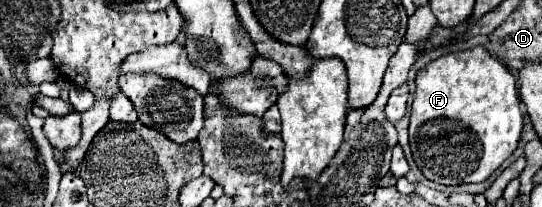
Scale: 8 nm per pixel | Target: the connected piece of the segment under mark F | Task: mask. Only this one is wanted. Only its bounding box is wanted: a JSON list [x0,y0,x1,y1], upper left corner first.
[410,47,522,185]

